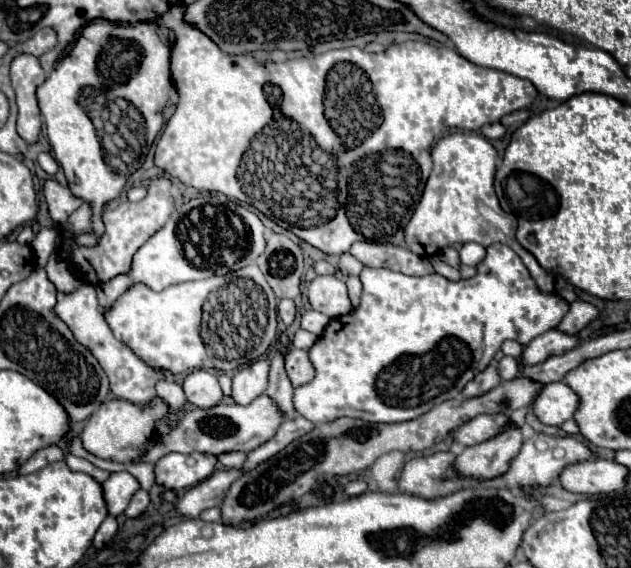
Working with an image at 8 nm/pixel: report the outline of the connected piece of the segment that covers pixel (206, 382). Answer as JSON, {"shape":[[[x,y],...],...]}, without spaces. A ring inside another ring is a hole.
{"shape":[[[206,369],[192,371],[184,379],[182,387],[184,387],[188,403],[192,403],[196,407],[202,407],[202,409],[214,407],[222,399],[222,389],[218,385],[216,375],[210,375],[210,371],[206,371]]]}

